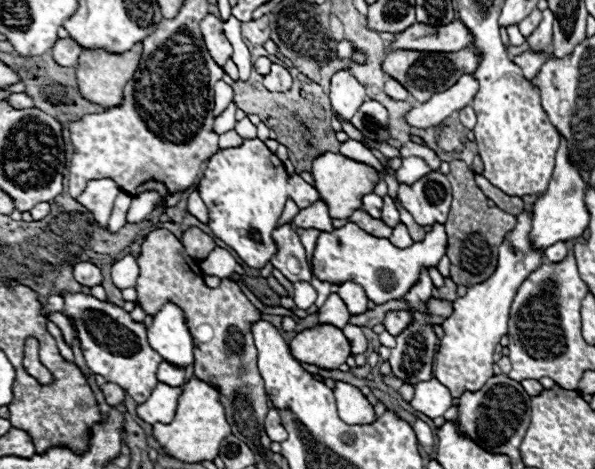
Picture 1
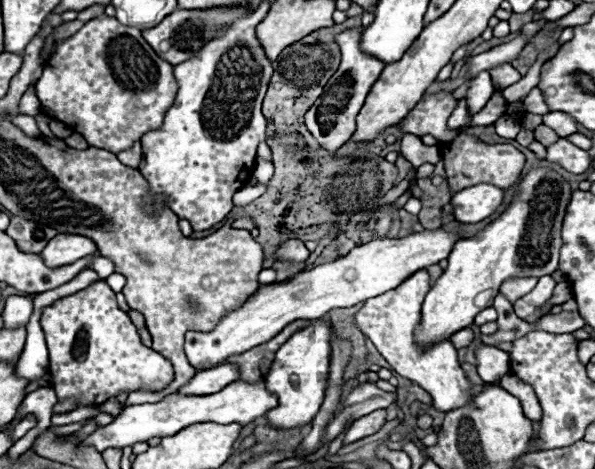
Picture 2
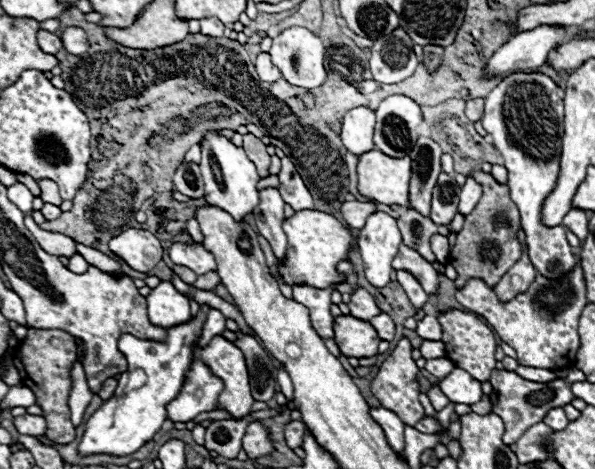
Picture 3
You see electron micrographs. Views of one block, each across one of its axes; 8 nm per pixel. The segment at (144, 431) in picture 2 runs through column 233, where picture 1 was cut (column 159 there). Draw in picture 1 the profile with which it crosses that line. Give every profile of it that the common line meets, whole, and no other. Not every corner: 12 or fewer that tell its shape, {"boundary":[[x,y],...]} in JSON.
{"boundary":[[156,384],[138,404],[148,424],[172,422],[182,388]]}

